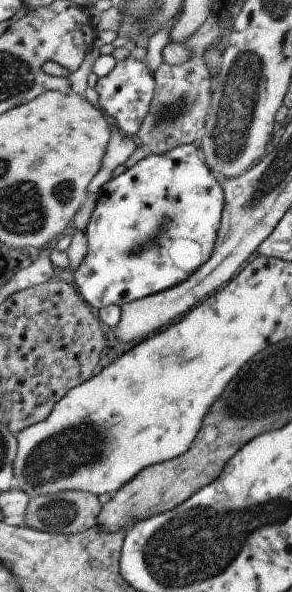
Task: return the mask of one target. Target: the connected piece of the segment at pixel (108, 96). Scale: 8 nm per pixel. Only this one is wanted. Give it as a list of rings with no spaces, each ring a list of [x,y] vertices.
[[[127,57],[116,62],[108,74],[97,78],[94,88],[98,94],[98,106],[102,114],[108,119],[113,119],[115,126],[121,130],[122,134],[134,138],[148,112],[154,90],[153,74],[146,68],[143,60],[136,61]]]

